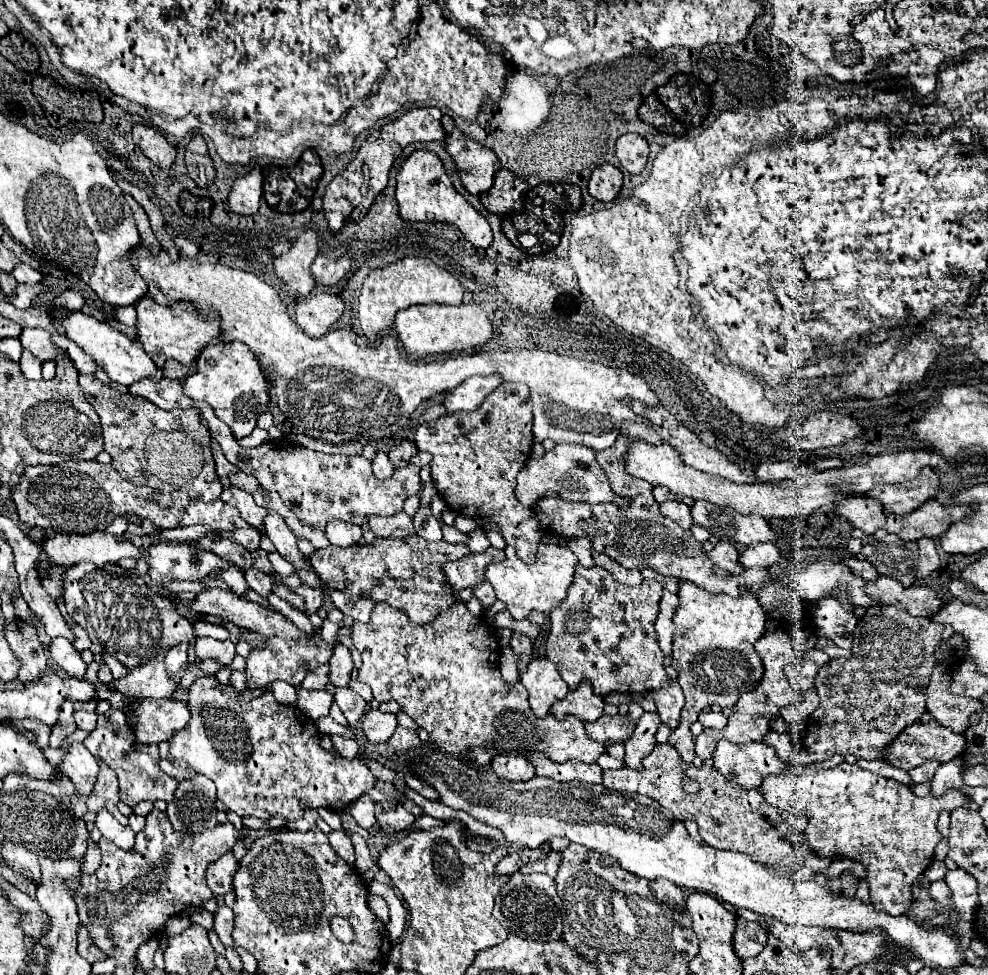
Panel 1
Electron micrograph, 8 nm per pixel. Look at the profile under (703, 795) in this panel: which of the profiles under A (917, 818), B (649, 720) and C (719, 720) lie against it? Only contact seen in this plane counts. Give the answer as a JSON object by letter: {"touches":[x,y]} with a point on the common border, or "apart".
{"A":{"touches":[789,812]},"B":{"touches":[642,759]},"C":"apart"}

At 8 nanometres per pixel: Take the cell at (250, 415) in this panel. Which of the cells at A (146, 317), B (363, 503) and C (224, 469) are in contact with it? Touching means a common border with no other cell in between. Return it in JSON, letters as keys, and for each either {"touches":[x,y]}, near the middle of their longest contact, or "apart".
{"A":{"touches":[201,352]},"B":{"touches":[212,410]},"C":"apart"}

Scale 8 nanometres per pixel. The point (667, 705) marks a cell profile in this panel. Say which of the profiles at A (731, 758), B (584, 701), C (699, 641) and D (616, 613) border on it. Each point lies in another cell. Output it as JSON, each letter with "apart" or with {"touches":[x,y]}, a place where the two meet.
{"A":"apart","B":"apart","C":{"touches":[680,717]},"D":{"touches":[660,687]}}

